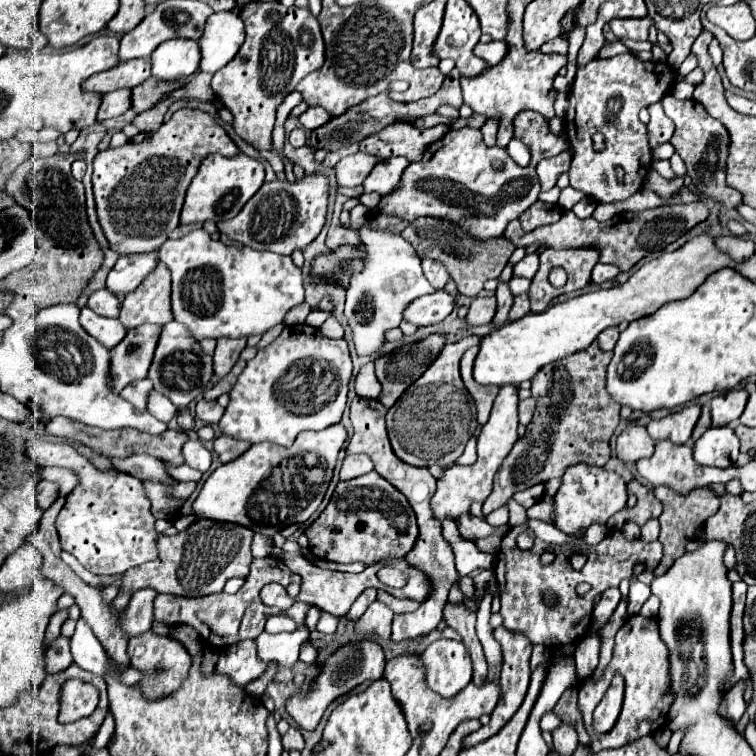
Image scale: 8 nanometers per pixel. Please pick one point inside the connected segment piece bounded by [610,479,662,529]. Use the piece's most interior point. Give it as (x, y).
(647, 507)

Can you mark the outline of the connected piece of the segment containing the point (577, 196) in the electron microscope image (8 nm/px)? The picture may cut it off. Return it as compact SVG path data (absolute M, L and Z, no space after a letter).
M566 187L566 189L562 189L562 195L560 195L560 199L558 199L558 205L562 207L562 209L572 209L580 199L584 199L586 195L582 193L582 191L576 191L574 187Z

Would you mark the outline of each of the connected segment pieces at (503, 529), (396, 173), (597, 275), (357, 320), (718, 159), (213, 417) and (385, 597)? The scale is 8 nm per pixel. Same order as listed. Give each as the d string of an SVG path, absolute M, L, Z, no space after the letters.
M462 515L460 521L458 521L458 529L464 537L476 541L480 537L488 537L488 535L500 535L504 537L510 529L510 525L500 525L500 527L494 527L490 523L486 523L484 519L478 519L474 515Z
M392 157L386 161L378 161L376 167L366 177L366 181L362 183L364 193L376 191L380 195L388 195L392 189L398 187L400 175L406 165L408 165L408 159L404 159L404 157Z
M598 263L598 265L592 269L592 283L610 281L610 279L614 279L618 273L620 273L620 269L618 269L616 265L602 265L602 263Z
M372 217L360 229L360 243L366 247L366 263L360 273L352 275L344 307L344 315L352 329L358 355L376 355L386 343L386 333L400 325L402 311L410 303L410 299L430 295L434 291L434 287L422 273L420 257L416 255L412 245L406 243L400 235L370 231L370 223Z
M668 93L668 95L664 95L664 99L660 99L660 105L664 107L666 115L676 125L676 131L674 131L670 143L674 145L678 155L684 159L688 177L692 179L692 183L696 185L700 195L710 197L712 201L724 205L726 209L738 209L742 205L742 195L740 195L740 191L728 187L728 183L726 183L726 161L728 161L728 151L730 151L730 141L728 141L728 133L726 133L728 129L718 119L712 119L708 115L708 111L704 111L704 105L696 103L694 99L678 101L674 95Z
M198 401L196 405L196 417L206 423L206 425L214 425L220 421L222 413L220 413L220 405L216 401Z
M378 591L378 601L388 605L394 613L410 613L410 611L416 611L420 605L414 599L398 599L398 597L390 595L388 591Z

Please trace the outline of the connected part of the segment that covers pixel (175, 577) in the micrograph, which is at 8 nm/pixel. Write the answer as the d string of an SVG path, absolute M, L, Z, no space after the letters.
M200 519L192 527L188 527L182 533L176 533L172 537L160 533L158 535L158 557L150 563L144 563L140 567L128 569L120 575L120 593L134 593L140 589L154 589L160 593L172 593L172 595L184 595L184 597L196 597L196 595L210 595L224 589L224 583L232 577L248 577L250 571L250 541L254 531L248 527L232 525L232 523L216 523L210 519Z

